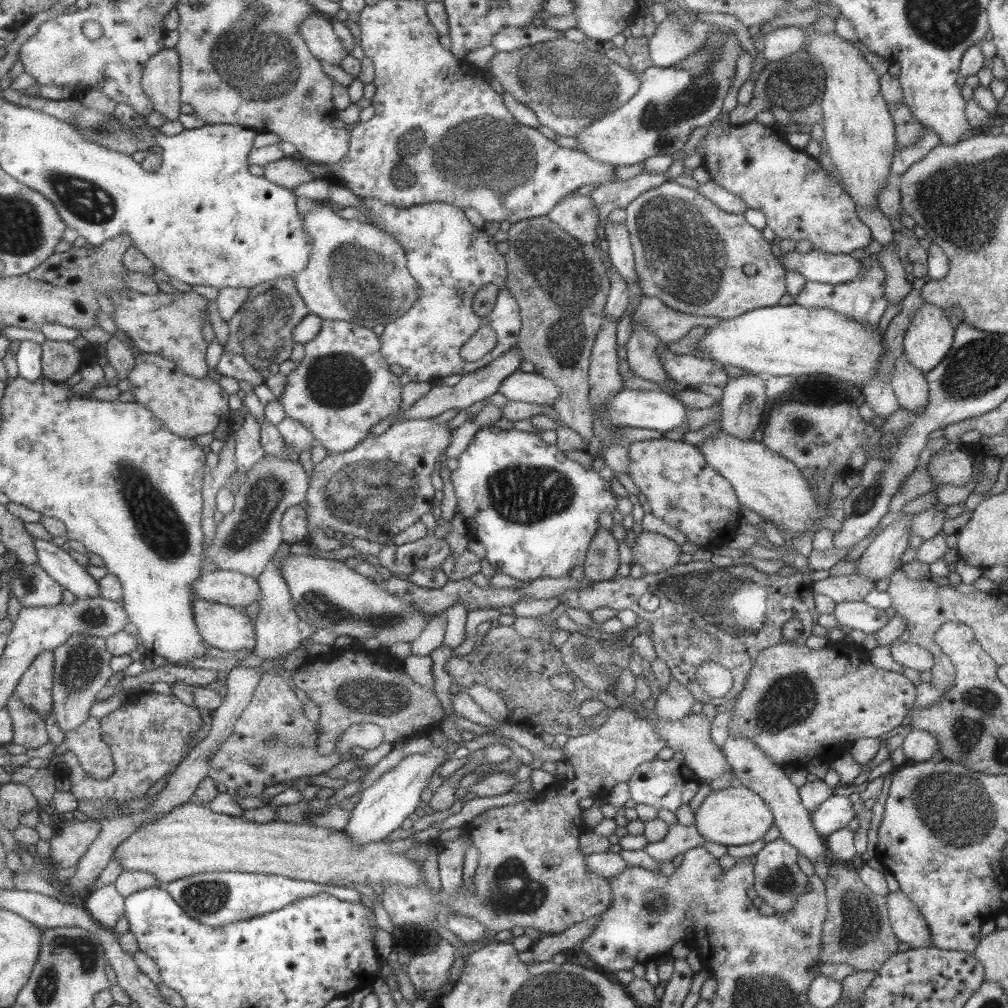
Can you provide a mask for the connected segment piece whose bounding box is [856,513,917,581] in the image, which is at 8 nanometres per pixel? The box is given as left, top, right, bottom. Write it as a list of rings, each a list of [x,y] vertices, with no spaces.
[[[905,514],[877,533],[857,560],[856,574],[871,581],[883,580],[902,566],[901,557],[906,550],[908,522],[916,515]]]

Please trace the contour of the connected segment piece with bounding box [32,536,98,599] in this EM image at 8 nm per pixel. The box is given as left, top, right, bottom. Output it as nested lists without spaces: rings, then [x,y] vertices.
[[[32,536],[33,549],[37,565],[42,567],[51,578],[54,578],[69,598],[95,598],[98,584],[85,570],[77,564],[68,552],[60,546]]]

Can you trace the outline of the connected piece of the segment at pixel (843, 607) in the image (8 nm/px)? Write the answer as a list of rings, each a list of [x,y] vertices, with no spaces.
[[[864,600],[835,603],[832,613],[838,625],[843,624],[865,634],[875,632],[888,621],[883,610],[871,608]]]

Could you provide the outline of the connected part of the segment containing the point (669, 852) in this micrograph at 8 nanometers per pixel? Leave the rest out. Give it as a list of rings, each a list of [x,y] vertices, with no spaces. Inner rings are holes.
[[[677,823],[668,828],[668,834],[663,840],[659,843],[647,843],[643,847],[643,851],[657,862],[671,861],[676,854],[683,854],[686,850],[701,846],[705,842],[694,825],[683,826]]]

